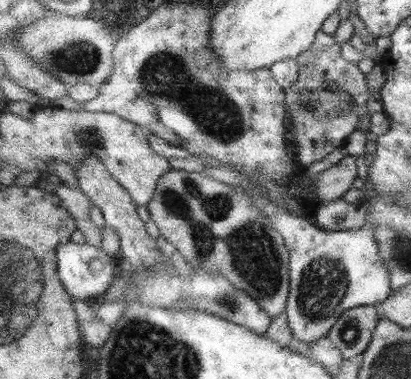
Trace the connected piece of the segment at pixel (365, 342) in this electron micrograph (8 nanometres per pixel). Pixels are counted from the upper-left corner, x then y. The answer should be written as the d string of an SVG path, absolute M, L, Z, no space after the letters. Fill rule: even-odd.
M366 305L348 309L329 331L328 336L341 350L341 355L349 359L363 355L369 347L380 323L380 306Z

